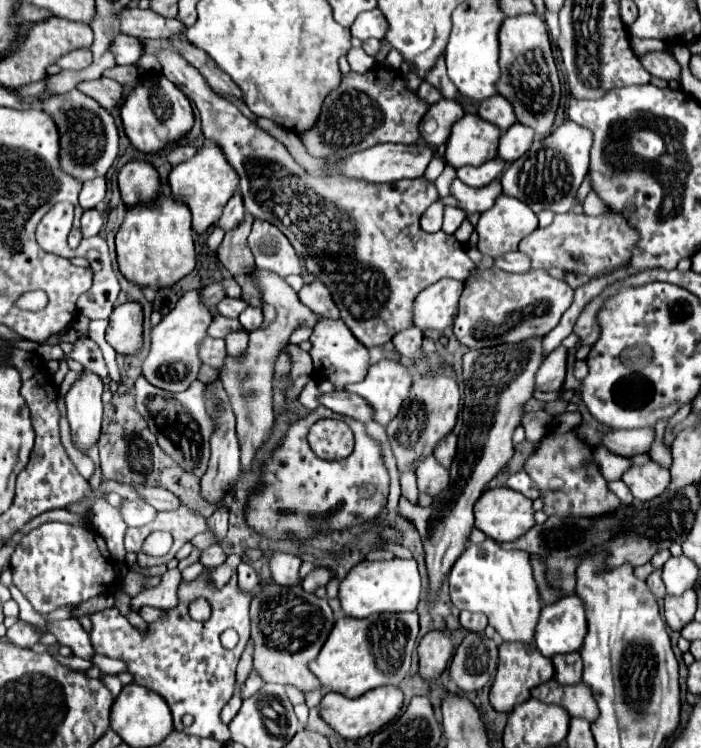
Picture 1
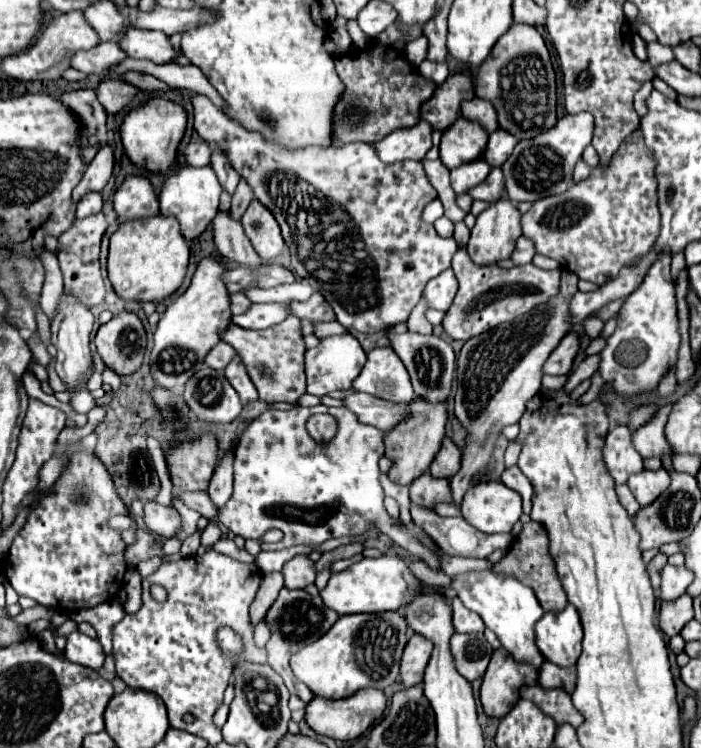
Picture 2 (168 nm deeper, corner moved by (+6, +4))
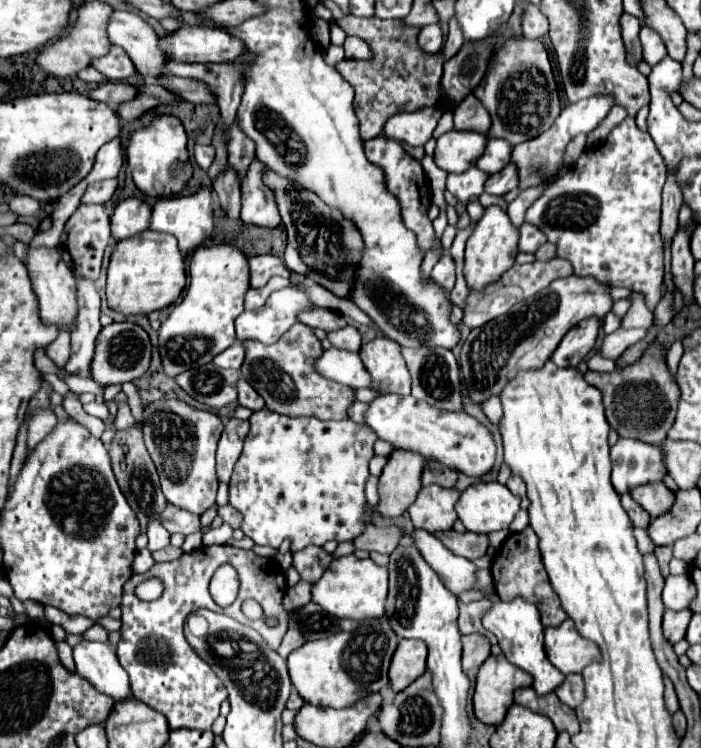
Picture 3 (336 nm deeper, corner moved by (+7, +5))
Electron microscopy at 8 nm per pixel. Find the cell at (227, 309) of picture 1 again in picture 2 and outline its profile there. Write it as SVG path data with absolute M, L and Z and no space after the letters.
M232 293L230 301L232 301L232 315L246 313L246 309L250 309L250 305L252 305L252 301L244 293Z

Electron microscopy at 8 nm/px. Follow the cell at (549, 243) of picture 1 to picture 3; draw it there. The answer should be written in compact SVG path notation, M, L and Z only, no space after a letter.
M627 116L619 126L615 126L611 130L611 134L607 136L605 144L585 150L585 154L577 160L577 166L569 168L557 182L553 182L549 188L545 188L545 192L527 210L525 222L537 226L547 236L547 242L557 246L557 256L569 260L577 276L593 276L597 282L603 282L603 284L609 284L609 286L623 286L623 288L629 288L633 292L643 292L649 310L653 310L657 306L659 298L661 298L661 290L659 288L661 288L661 282L663 282L663 256L661 256L663 248L661 248L661 236L659 236L659 218L661 218L661 190L663 190L665 178L667 178L667 168L665 168L665 162L663 162L657 146L653 144L651 136L637 128L635 118Z

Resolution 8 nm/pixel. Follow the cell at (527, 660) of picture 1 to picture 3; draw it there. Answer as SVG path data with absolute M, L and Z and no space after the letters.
M503 654L489 656L477 674L473 694L475 716L483 724L501 724L509 706L513 704L515 688L531 686L531 682L531 676L521 668L509 664Z

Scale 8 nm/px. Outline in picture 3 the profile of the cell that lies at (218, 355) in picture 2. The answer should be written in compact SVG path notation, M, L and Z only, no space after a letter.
M235 342L233 346L229 346L225 352L217 354L213 358L213 364L217 364L219 368L233 368L233 370L239 370L241 364L243 364L243 358L245 358L245 350L239 342Z

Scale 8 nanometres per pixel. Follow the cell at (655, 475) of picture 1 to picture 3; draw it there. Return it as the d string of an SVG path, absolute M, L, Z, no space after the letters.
M661 482L661 484L641 484L633 488L631 496L639 506L643 506L651 514L651 518L655 518L671 508L675 494Z

